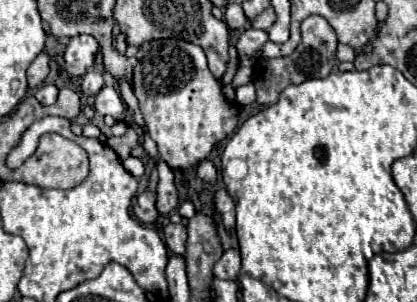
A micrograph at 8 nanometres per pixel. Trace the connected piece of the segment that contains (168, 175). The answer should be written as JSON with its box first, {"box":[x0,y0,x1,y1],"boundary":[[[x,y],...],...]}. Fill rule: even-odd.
{"box":[156,159,178,215],"boundary":[[[156,159],[156,163],[160,173],[158,187],[156,187],[156,209],[160,211],[160,215],[170,215],[178,207],[178,191],[174,183],[174,173],[162,159]]]}

